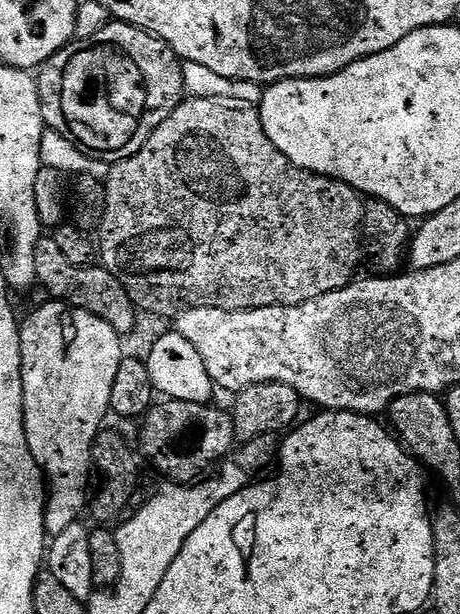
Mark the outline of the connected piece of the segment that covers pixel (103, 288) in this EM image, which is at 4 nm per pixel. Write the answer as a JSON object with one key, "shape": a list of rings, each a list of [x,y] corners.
{"shape":[[[43,238],[35,246],[35,274],[36,283],[46,288],[54,301],[87,310],[87,314],[103,318],[107,326],[122,334],[128,334],[136,326],[139,309],[127,294],[123,282],[119,282],[119,278],[115,278],[115,274],[111,274],[104,266],[80,268],[67,262],[67,258],[63,258],[59,246],[55,246],[51,238]]]}

